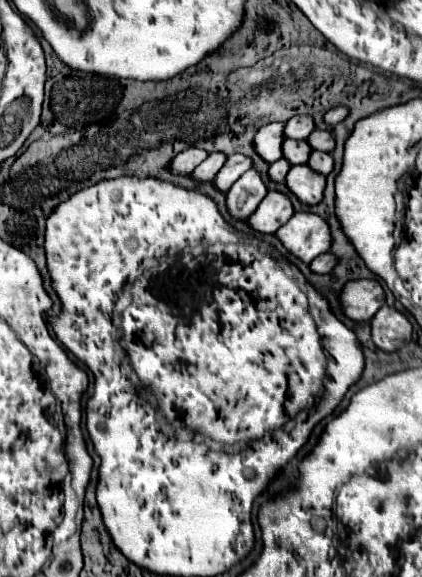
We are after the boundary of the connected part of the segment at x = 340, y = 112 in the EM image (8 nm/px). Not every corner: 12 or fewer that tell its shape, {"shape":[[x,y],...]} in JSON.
{"shape":[[345,106],[331,108],[325,122],[335,126],[347,118]]}

